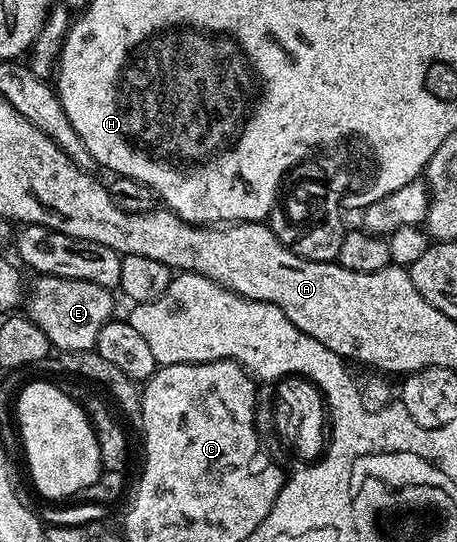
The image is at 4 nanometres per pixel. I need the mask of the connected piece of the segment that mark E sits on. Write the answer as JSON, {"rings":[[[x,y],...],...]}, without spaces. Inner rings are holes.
{"rings":[[[40,274],[34,280],[36,282],[29,286],[25,314],[33,324],[37,324],[37,328],[41,328],[41,332],[45,332],[52,347],[59,352],[95,350],[95,341],[101,328],[105,328],[114,315],[111,314],[115,310],[112,291],[89,280],[73,280],[48,274]]]}

